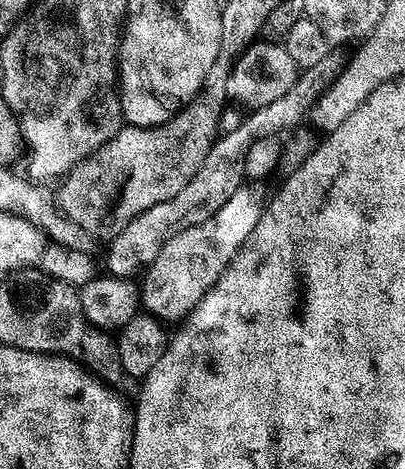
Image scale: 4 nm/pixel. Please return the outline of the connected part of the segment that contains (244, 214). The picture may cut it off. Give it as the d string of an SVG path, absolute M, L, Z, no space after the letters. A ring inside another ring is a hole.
M242 187L230 195L226 203L206 223L190 227L174 239L170 239L158 251L158 255L143 274L144 285L139 286L140 303L145 314L151 314L161 323L168 321L183 322L188 312L206 296L209 289L224 274L236 252L246 243L250 231L258 223L262 212L262 201Z

